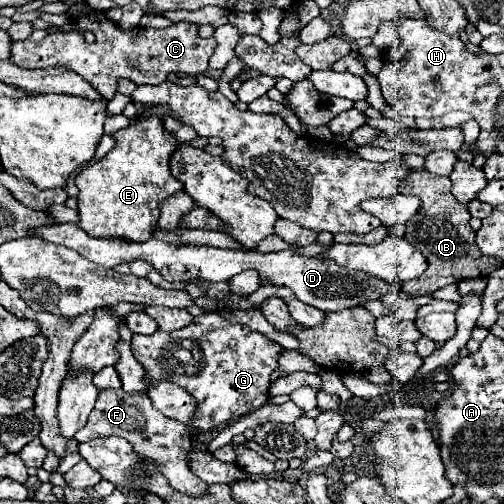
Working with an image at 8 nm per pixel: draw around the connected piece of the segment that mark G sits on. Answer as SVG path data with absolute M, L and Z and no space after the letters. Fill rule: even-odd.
M205 312L195 318L194 323L197 322L197 334L193 326L185 326L175 332L157 330L151 336L133 336L131 350L147 370L147 380L167 378L193 396L197 406L193 430L207 432L267 404L271 374L279 368L277 358L283 348L245 324L225 320L218 312ZM179 348L183 348L183 358L175 358Z

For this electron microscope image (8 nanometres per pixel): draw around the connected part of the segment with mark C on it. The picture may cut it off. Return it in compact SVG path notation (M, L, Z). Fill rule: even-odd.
M91 14L89 18L77 20L79 26L87 26L97 36L93 44L87 44L85 38L77 32L49 32L41 42L35 40L17 40L11 44L11 62L19 68L67 68L83 80L87 80L105 100L111 100L121 78L129 78L135 84L161 84L167 80L167 74L181 72L197 76L207 70L207 60L213 54L217 42L215 38L199 38L197 24L177 22L169 28L155 30L137 26L137 30L121 30L101 14Z

